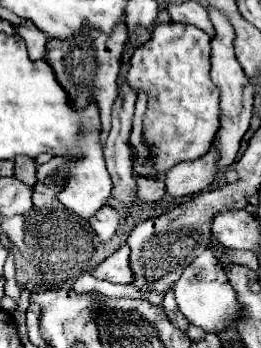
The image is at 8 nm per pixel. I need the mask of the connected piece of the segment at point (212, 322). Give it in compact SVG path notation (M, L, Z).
M205 250L201 256L197 256L179 276L179 280L175 280L175 284L171 284L169 288L175 294L175 300L179 304L179 310L185 314L185 318L203 328L205 332L219 332L225 324L237 324L239 322L239 304L237 304L237 296L235 290L231 288L227 276L223 274L221 266L217 264L213 250Z

